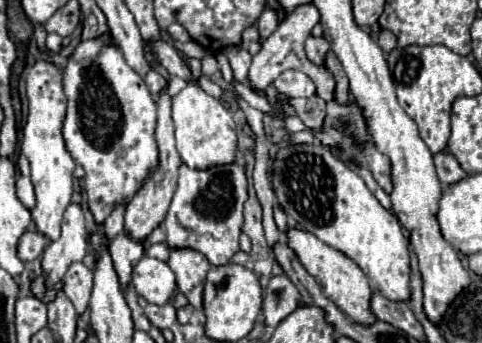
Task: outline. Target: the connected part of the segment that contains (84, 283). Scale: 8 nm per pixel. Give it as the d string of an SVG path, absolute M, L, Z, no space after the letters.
M73 263L61 281L63 281L63 291L75 305L77 313L83 313L89 305L93 289L93 271L87 269L83 263Z

